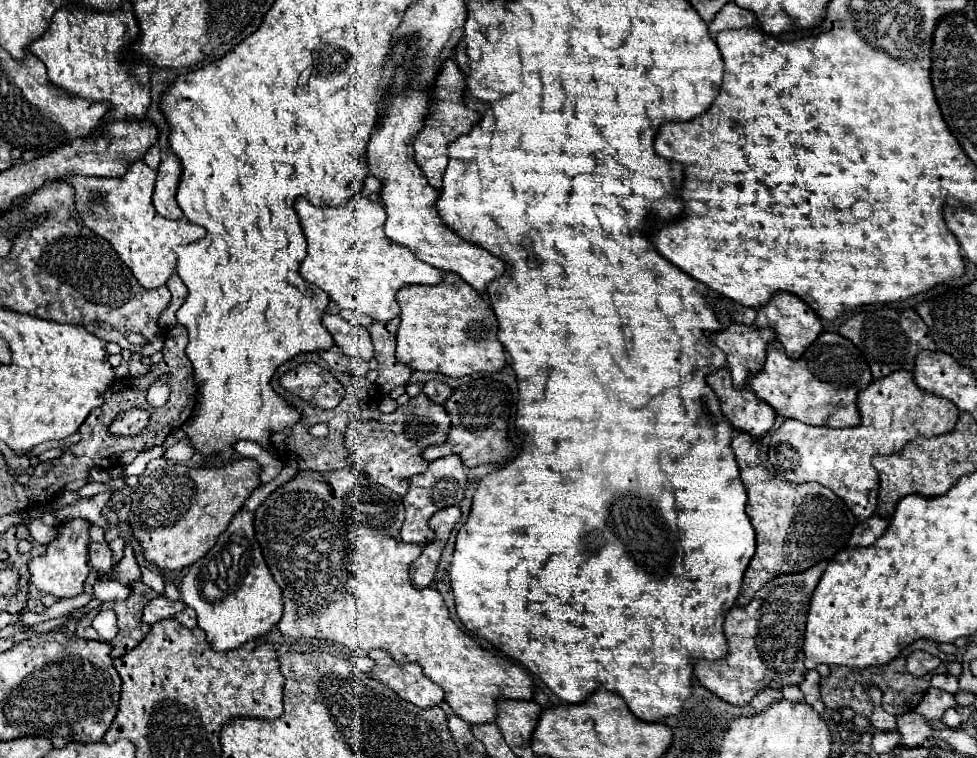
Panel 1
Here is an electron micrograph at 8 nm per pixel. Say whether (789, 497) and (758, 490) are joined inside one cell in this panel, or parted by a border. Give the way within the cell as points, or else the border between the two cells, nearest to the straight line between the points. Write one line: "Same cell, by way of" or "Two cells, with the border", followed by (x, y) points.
Same cell, by way of (761, 486)

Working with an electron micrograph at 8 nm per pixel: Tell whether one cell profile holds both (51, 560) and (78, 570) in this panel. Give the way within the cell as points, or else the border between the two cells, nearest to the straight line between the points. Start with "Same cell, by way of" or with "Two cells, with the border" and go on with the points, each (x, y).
Same cell, by way of (65, 568)

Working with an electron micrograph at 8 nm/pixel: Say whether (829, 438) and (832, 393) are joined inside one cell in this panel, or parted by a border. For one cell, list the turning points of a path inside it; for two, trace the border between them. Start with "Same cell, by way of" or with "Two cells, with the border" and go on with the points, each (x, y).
Two cells, with the border (791, 419), (818, 427), (842, 429), (857, 427), (861, 423), (858, 395), (865, 389), (865, 386), (871, 383)

